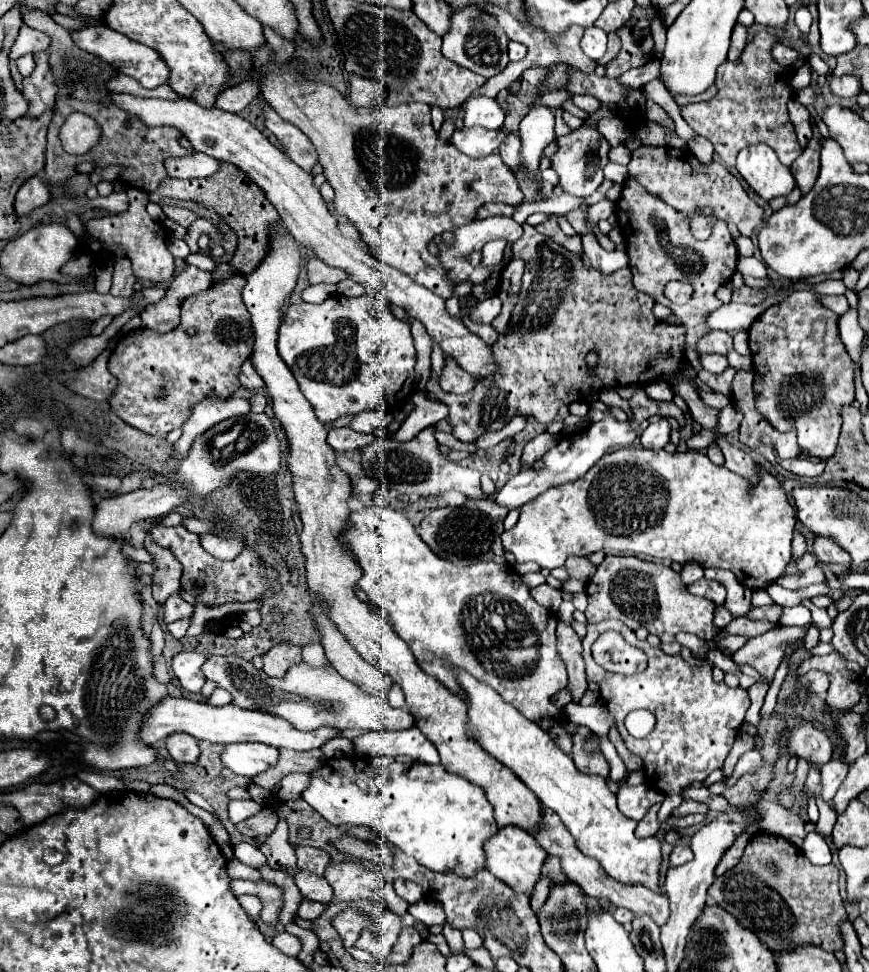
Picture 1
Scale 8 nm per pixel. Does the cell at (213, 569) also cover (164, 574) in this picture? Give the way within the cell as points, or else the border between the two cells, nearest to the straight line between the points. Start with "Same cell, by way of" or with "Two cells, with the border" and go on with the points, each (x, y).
Two cells, with the border (150, 534), (157, 545), (170, 549), (173, 555), (181, 562), (182, 577), (180, 579), (180, 586), (182, 589), (180, 594)

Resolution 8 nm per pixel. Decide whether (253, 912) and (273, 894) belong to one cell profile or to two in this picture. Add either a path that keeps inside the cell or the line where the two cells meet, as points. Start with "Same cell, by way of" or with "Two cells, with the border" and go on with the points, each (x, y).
Two cells, with the border (237, 897), (239, 895), (256, 895), (257, 897), (259, 897), (262, 903), (260, 918)

